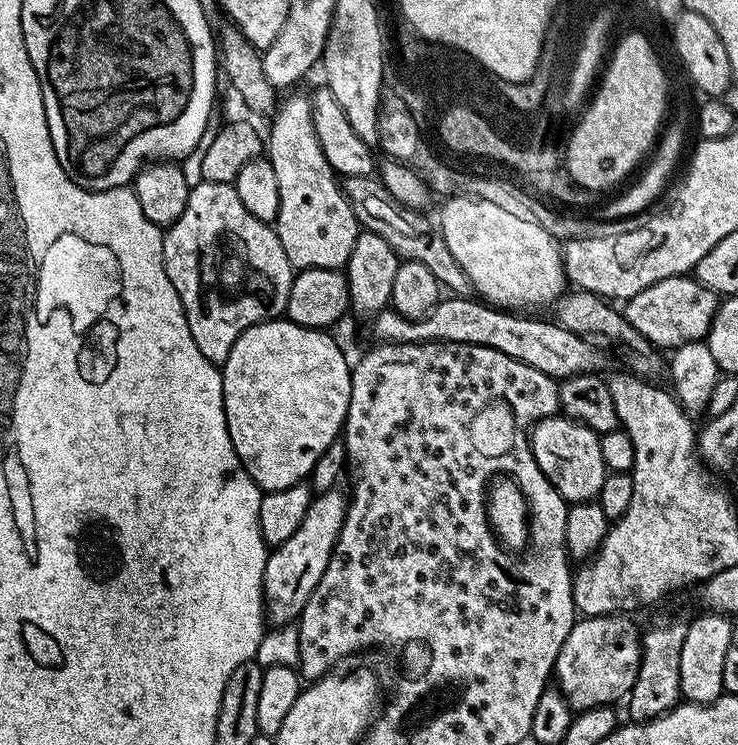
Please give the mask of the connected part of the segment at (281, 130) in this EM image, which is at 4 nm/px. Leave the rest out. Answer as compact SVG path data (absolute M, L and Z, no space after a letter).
M307 95L288 96L285 100L283 97L272 118L272 129L266 132L266 158L270 166L274 166L274 175L278 177L278 214L274 227L282 242L282 250L286 250L286 258L296 270L343 269L362 229L354 218L354 210L350 210L350 202L344 197L344 189L338 179L338 173L330 166L330 162L326 162L326 154L322 154L322 146L318 142L312 121L312 101Z

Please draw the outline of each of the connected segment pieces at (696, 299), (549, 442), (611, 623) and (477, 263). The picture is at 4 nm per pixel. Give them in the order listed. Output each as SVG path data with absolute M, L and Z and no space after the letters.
M685 274L662 278L662 282L646 286L646 290L634 294L626 301L622 311L630 326L634 326L642 338L661 350L675 350L707 337L720 302L721 297L711 288L702 286L691 275Z
M557 414L539 420L531 430L530 439L532 453L542 474L550 478L554 490L558 490L558 494L562 494L569 505L595 501L599 497L602 482L610 473L604 465L600 437L594 429L587 428L578 420Z
M628 614L580 618L566 634L566 642L558 650L554 680L566 703L577 713L615 705L615 700L623 701L631 692L644 653L641 629L636 629L632 619Z
M463 194L445 199L443 204L439 227L444 241L446 246L450 246L450 254L458 258L458 266L466 270L466 278L470 278L475 295L481 301L505 310L532 310L535 304L551 306L559 296L564 295L566 277L562 248L545 225L536 224L526 216L510 214L502 210L502 206L494 206L494 202Z

